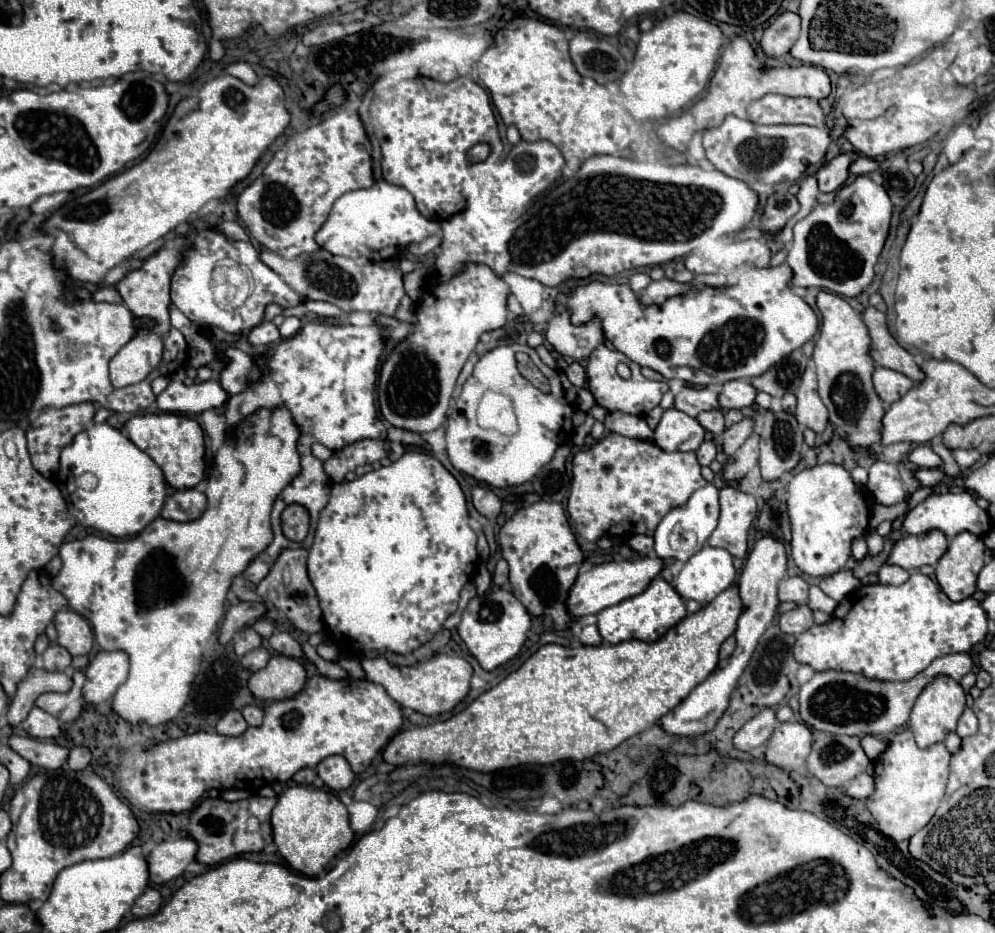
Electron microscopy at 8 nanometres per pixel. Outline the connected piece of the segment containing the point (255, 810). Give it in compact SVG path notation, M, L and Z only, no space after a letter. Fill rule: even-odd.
M253 795L241 801L225 801L221 797L217 799L203 799L193 811L191 811L191 819L187 825L187 831L191 837L195 837L195 841L199 841L199 853L197 853L197 861L205 863L205 865L215 865L221 863L225 859L237 857L241 853L251 853L251 851L261 851L265 847L265 843L271 837L271 809L275 807L277 797L261 797L261 795ZM261 799L267 799L267 813L265 813L265 805L261 805ZM255 815L261 821L261 831L257 833L249 833L247 831L247 819Z

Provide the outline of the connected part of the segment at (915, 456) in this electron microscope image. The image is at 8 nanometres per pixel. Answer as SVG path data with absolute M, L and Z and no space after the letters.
M917 445L917 447L913 447L911 453L909 453L909 461L913 465L917 465L917 467L939 467L943 463L941 457L931 451L929 445Z

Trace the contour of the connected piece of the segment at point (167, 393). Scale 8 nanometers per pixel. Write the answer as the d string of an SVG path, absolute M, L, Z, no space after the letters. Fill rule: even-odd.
M175 373L169 387L157 397L157 405L167 413L203 413L207 409L219 409L227 403L229 395L217 379L209 379L195 385L183 383L185 373Z

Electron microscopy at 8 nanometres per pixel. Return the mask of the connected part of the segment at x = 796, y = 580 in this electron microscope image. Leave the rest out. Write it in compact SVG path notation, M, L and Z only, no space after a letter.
M789 577L779 583L779 601L807 603L809 585L801 577Z

